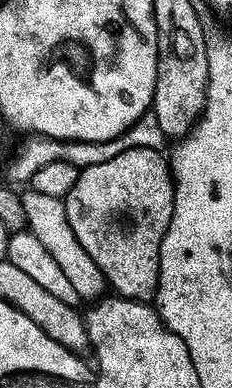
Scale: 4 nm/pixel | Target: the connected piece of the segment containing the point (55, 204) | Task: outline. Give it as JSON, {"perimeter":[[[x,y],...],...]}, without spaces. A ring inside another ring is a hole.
{"perimeter":[[[30,190],[23,195],[22,202],[27,229],[36,238],[40,238],[44,250],[48,250],[48,254],[52,254],[52,258],[60,265],[60,270],[64,270],[66,277],[72,281],[72,287],[76,289],[79,301],[101,301],[108,292],[106,276],[100,270],[100,266],[96,266],[96,262],[92,262],[92,254],[88,254],[88,250],[84,250],[84,246],[80,246],[80,238],[76,238],[76,234],[68,222],[65,200],[48,198],[46,194]]]}

